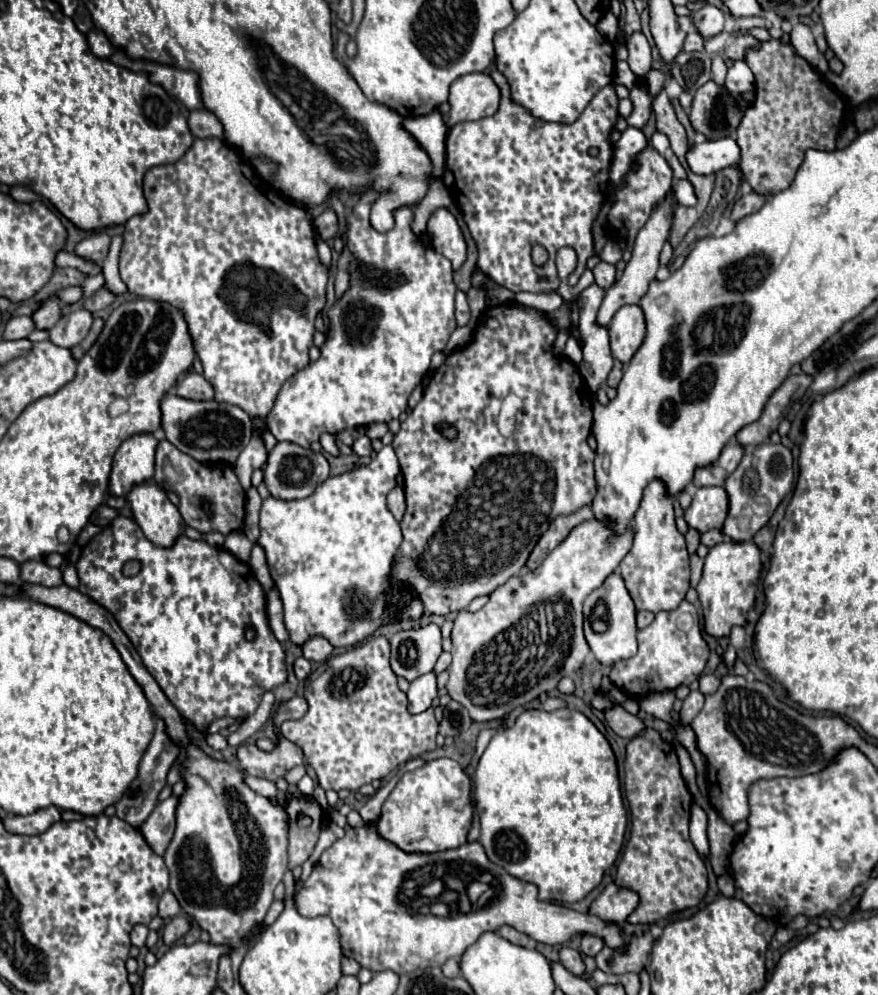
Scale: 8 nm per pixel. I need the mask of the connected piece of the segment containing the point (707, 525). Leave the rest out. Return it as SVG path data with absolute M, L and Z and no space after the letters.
M701 487L693 495L689 509L685 509L685 521L701 535L709 529L719 529L727 517L727 493L723 487Z

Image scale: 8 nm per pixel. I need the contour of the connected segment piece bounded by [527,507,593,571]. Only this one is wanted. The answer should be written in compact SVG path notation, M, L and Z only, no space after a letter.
M583 507L583 509L579 509L579 511L573 513L573 515L557 517L557 519L549 525L547 533L537 541L535 549L531 551L531 555L529 555L529 559L527 559L527 567L529 567L531 571L535 571L535 569L543 563L543 559L545 559L579 523L583 523L583 521L587 521L587 519L593 519L591 507Z

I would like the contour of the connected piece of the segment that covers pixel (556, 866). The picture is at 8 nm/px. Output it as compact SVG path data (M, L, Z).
M543 709L523 711L511 729L499 731L499 733L493 735L493 739L489 741L487 749L483 751L483 755L479 759L473 781L475 781L475 809L477 809L479 821L481 821L479 841L485 847L487 857L495 865L499 865L507 873L511 873L513 877L517 877L521 881L527 881L527 883L535 883L537 889L539 889L539 899L541 901L563 901L563 903L581 901L587 893L591 893L601 883L603 873L615 863L615 859L621 851L621 845L623 845L625 829L627 829L627 811L625 811L623 799L621 799L617 763L615 763L615 755L613 755L613 749L611 749L609 741L603 737L603 733L583 713L571 711L571 709L557 709L553 713L547 713Z

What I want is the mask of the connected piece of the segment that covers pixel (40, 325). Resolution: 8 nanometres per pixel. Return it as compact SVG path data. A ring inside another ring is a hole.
M49 295L39 303L39 307L31 313L31 319L35 321L35 329L49 331L61 317L61 305L57 295Z

